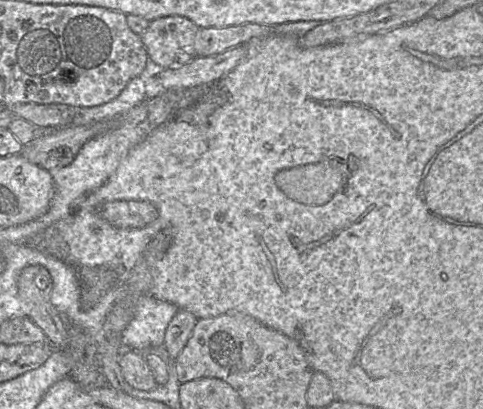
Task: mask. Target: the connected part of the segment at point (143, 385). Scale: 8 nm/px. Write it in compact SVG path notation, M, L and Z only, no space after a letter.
M131 350L120 356L119 364L124 378L132 387L149 391L158 385L145 355L141 350Z

